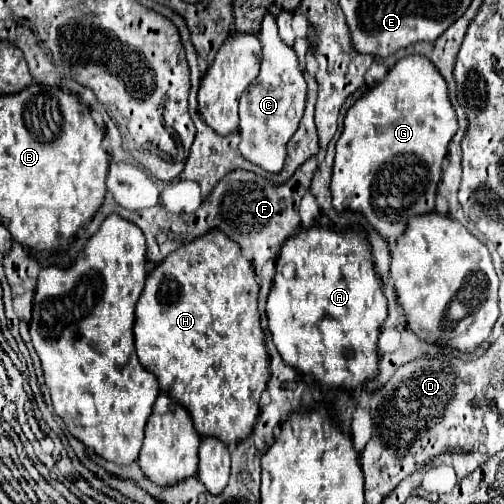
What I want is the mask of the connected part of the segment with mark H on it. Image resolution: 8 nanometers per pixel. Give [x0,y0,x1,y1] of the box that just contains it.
[133,229,270,445]

